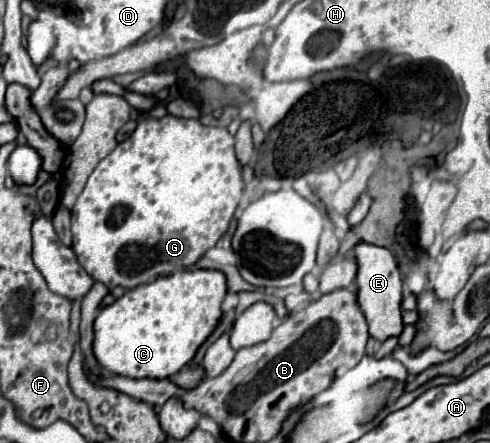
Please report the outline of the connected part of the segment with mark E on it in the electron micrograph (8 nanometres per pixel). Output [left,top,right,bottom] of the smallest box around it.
[355,243,405,341]

